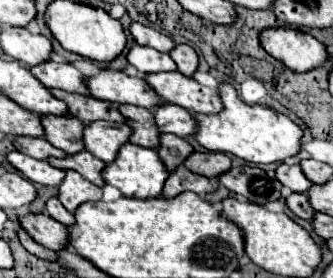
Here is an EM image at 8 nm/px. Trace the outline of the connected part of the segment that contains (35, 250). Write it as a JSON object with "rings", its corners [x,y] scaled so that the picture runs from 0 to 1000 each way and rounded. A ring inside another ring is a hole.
{"rings":[[[54,809],[48,817],[48,831],[54,831],[54,853],[60,853],[60,867],[66,867],[66,881],[96,910],[96,917],[108,917],[108,924],[120,924],[120,932],[150,932],[150,939],[174,939],[174,924],[168,924],[168,910],[138,910],[138,896],[126,888],[126,881],[114,881],[108,867],[90,867],[90,853],[78,845],[78,831]]]}

